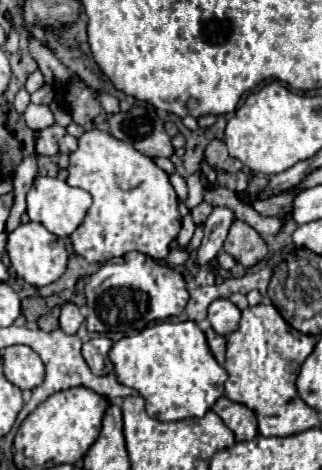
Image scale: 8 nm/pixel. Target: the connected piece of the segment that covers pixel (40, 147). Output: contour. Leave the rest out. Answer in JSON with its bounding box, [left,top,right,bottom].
[36,125,66,155]

